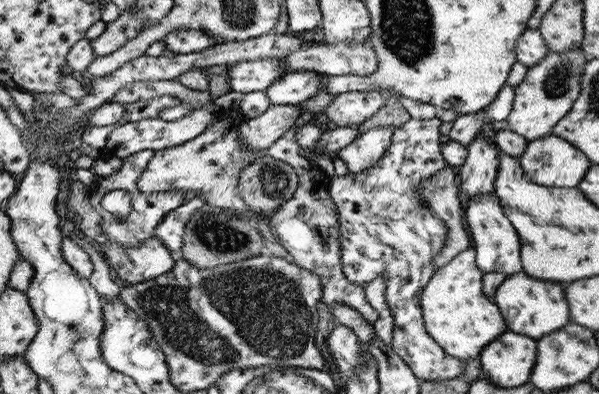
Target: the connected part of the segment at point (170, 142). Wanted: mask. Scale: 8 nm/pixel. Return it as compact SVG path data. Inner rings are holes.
M210 101L204 107L192 109L187 117L182 117L177 119L177 121L164 121L157 117L155 119L141 119L125 125L115 125L115 129L109 134L109 141L103 156L107 158L112 158L113 156L124 158L140 151L159 151L181 145L197 137L213 122L214 111L214 105Z

